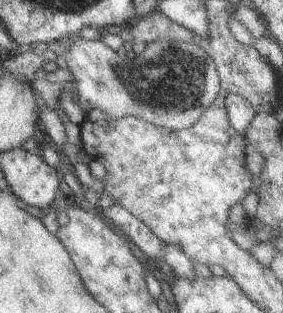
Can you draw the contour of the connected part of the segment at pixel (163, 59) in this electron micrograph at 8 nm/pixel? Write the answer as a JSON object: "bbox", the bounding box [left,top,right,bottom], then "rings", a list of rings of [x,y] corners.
{"bbox":[60,36,219,131],"rings":[[[74,36],[74,40],[60,56],[65,58],[67,70],[74,78],[77,106],[84,114],[90,109],[96,109],[115,119],[135,116],[147,123],[176,131],[196,122],[219,92],[219,78],[213,60],[205,50],[192,43],[156,39],[149,42],[139,55],[128,58],[106,47],[100,39],[84,40]]]}

